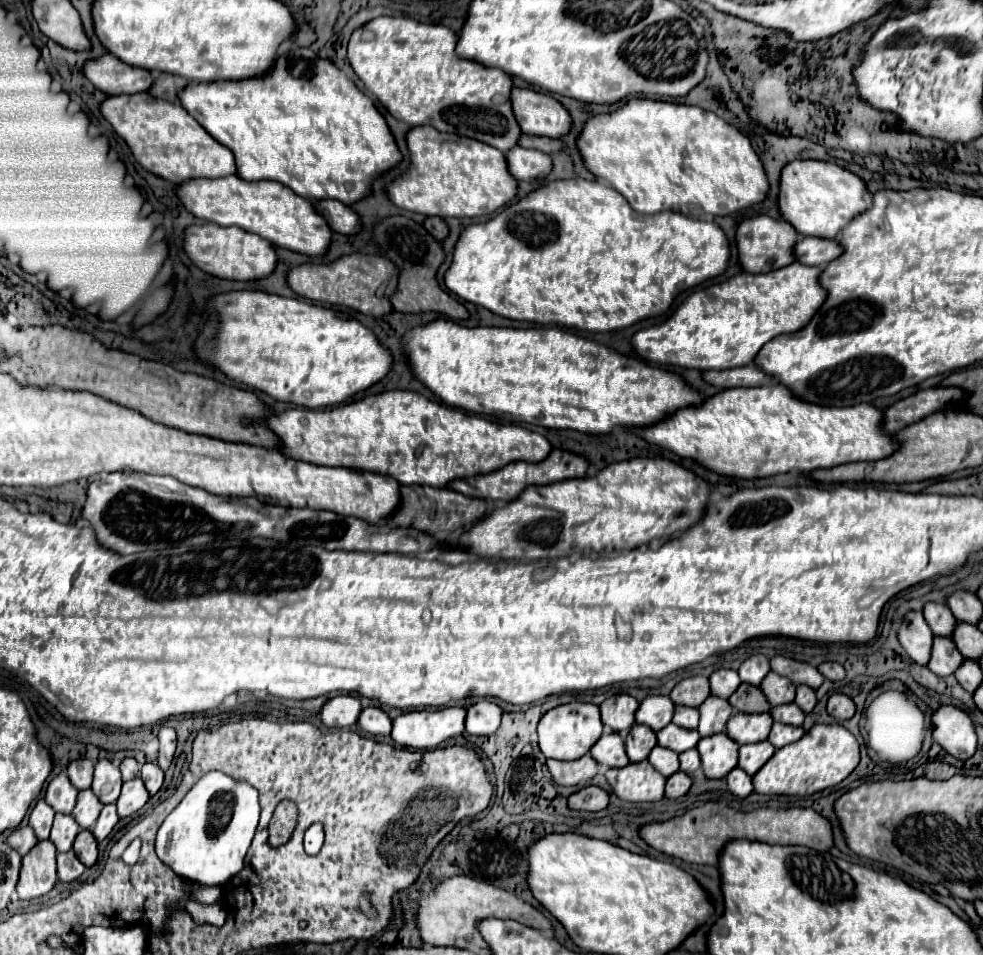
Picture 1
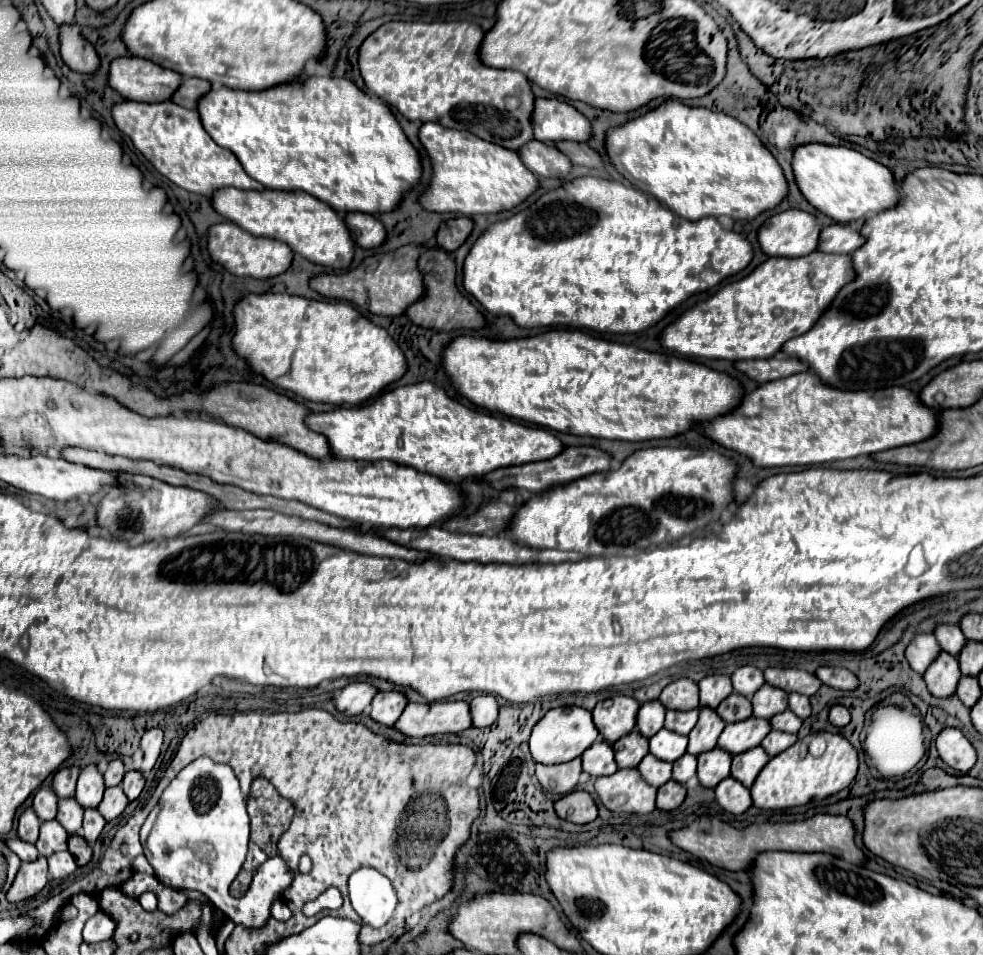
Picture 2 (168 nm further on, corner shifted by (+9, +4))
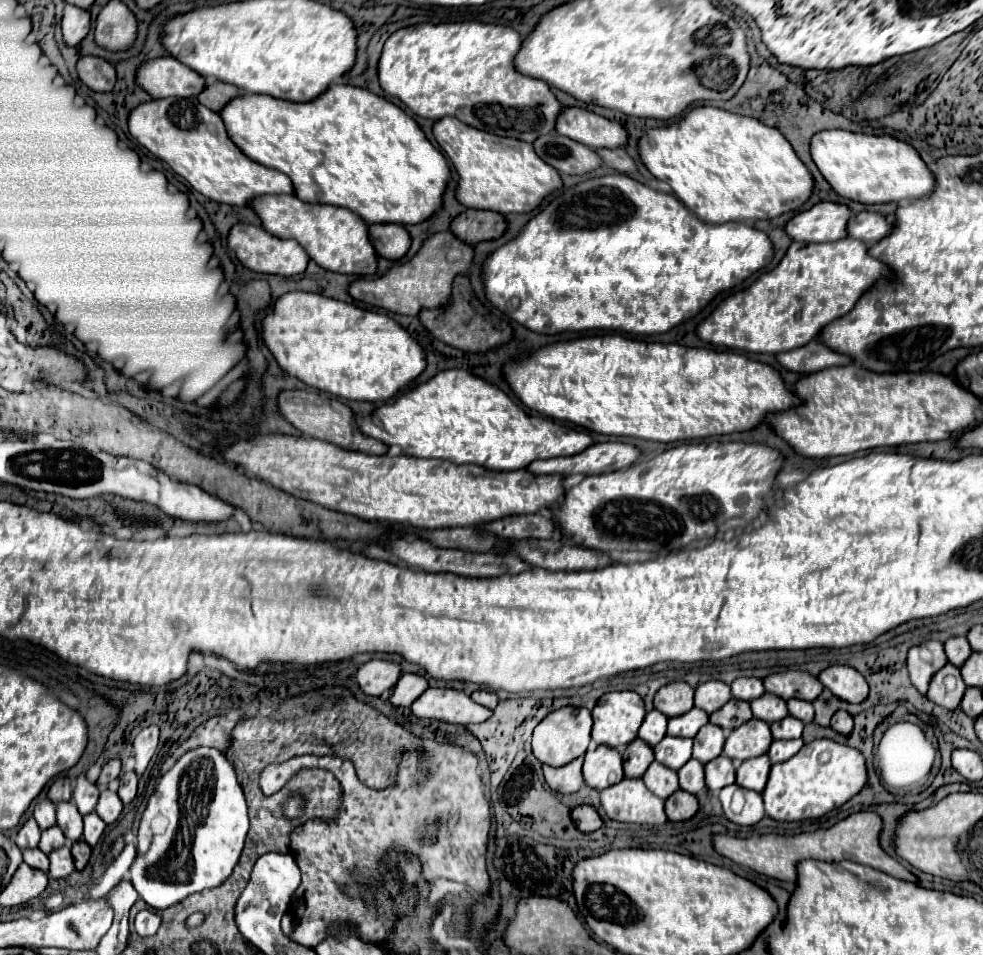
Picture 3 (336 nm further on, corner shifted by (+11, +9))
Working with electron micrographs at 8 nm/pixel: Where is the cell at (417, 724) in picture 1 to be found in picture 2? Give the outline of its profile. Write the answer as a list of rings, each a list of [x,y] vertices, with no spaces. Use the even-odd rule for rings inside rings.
[[[465,701],[409,703],[395,723],[395,729],[407,737],[459,733],[469,727],[471,715]]]

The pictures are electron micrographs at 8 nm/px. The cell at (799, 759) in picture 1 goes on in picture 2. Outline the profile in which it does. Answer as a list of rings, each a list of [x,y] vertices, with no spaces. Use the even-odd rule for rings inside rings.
[[[823,733],[827,739],[827,749],[821,757],[813,757],[807,751],[807,745],[811,741],[811,735],[805,739],[799,739],[789,749],[781,751],[779,755],[771,757],[769,763],[761,769],[761,775],[757,775],[753,787],[749,789],[753,795],[753,803],[761,809],[785,809],[785,807],[797,807],[805,805],[813,797],[827,797],[841,789],[845,789],[853,777],[857,775],[857,751],[853,745],[843,737],[835,733]]]

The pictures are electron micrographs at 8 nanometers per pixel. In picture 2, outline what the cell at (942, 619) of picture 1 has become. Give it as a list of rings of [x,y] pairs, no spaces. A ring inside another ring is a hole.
[[[939,623],[933,633],[935,633],[941,649],[947,651],[947,653],[951,653],[951,655],[957,655],[961,651],[961,647],[965,645],[965,641],[967,641],[965,635],[961,633],[961,629],[957,625]]]

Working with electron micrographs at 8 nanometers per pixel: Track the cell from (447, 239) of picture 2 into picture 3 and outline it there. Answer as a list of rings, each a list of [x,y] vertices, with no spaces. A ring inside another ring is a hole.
[[[467,210],[463,214],[459,214],[453,224],[451,224],[451,232],[475,246],[479,242],[485,242],[485,240],[497,240],[499,236],[505,234],[507,230],[507,220],[503,214],[499,212],[489,212],[489,210]]]

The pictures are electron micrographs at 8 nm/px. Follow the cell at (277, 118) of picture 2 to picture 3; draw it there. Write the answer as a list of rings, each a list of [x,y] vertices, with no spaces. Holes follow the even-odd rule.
[[[333,84],[327,92],[323,92],[323,96],[305,102],[305,104],[295,104],[295,102],[287,102],[287,100],[279,100],[279,98],[271,98],[271,96],[257,96],[257,94],[245,94],[235,98],[233,102],[229,102],[223,110],[221,110],[221,118],[227,126],[227,132],[231,136],[231,140],[255,162],[275,168],[279,172],[285,172],[295,186],[295,194],[297,198],[301,198],[303,202],[309,204],[329,204],[329,206],[341,206],[347,208],[355,214],[359,214],[365,224],[401,224],[401,226],[409,226],[409,224],[421,224],[425,220],[429,220],[431,216],[435,216],[441,208],[443,208],[443,194],[445,188],[451,180],[451,168],[445,160],[445,156],[427,140],[425,132],[419,128],[419,124],[407,116],[399,106],[395,106],[393,102],[371,94],[369,90],[363,88],[355,88],[355,86],[343,86],[343,84]]]

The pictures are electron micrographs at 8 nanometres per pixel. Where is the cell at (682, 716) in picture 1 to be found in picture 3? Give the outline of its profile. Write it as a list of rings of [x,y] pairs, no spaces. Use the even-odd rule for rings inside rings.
[[[691,708],[687,714],[669,718],[669,736],[679,736],[679,738],[695,738],[695,732],[701,730],[701,726],[705,726],[709,722],[707,712],[699,710],[699,708]]]

